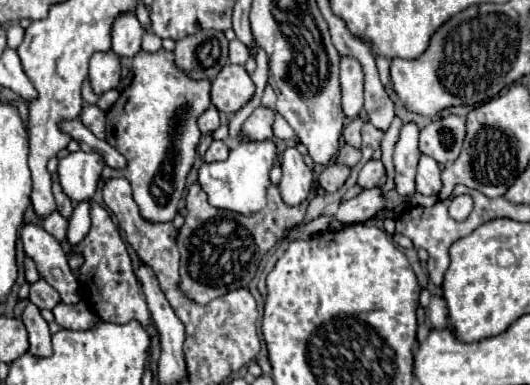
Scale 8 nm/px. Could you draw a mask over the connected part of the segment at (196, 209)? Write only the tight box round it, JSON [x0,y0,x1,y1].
[177,184,315,304]

